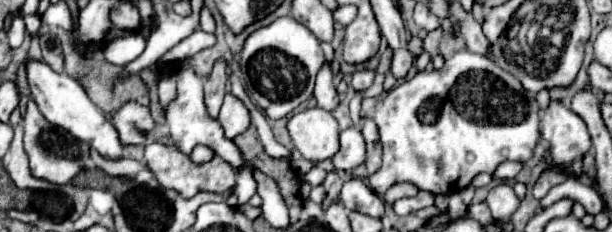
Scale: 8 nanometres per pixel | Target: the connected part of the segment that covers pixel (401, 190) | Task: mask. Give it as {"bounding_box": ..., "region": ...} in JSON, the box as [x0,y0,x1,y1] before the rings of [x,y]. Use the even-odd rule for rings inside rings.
{"bounding_box":[384,184,418,204],"region":[[[394,184],[394,186],[390,186],[388,190],[386,190],[386,194],[384,194],[384,200],[388,202],[388,204],[392,204],[394,200],[398,200],[398,198],[410,198],[410,196],[416,196],[418,194],[418,188],[414,188],[414,184]]]}

